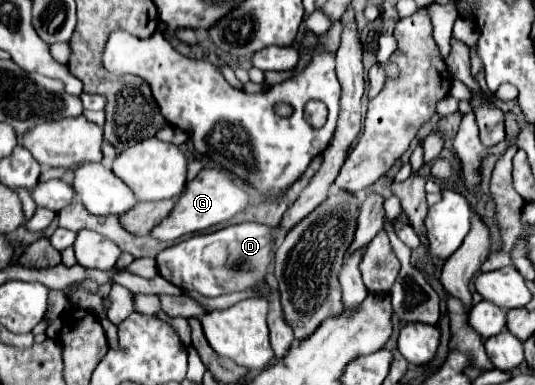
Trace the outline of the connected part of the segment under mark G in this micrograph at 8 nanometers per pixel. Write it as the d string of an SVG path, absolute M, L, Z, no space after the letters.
M204 168L194 180L186 184L182 196L178 198L178 204L174 204L174 212L170 212L170 216L166 216L162 224L156 224L150 236L160 242L172 242L172 240L182 238L184 234L202 232L202 230L208 230L210 226L230 220L234 214L242 212L246 204L248 204L246 192L242 192L242 188L230 182L228 172L218 170L218 168Z

